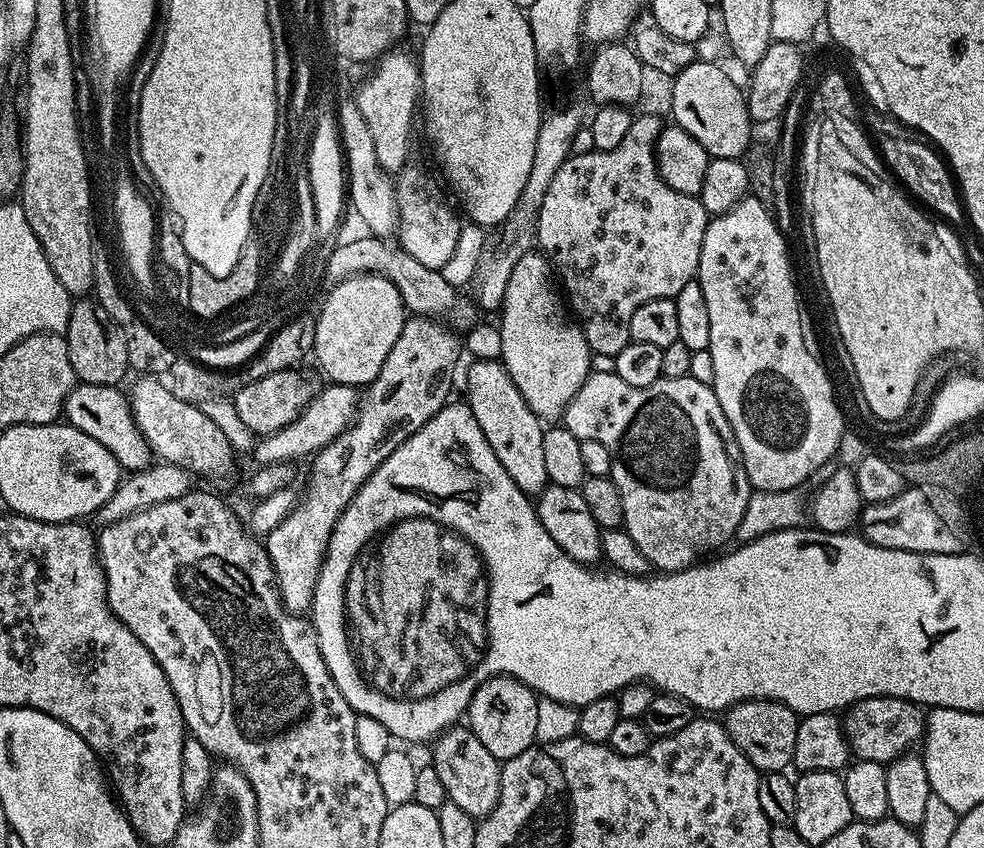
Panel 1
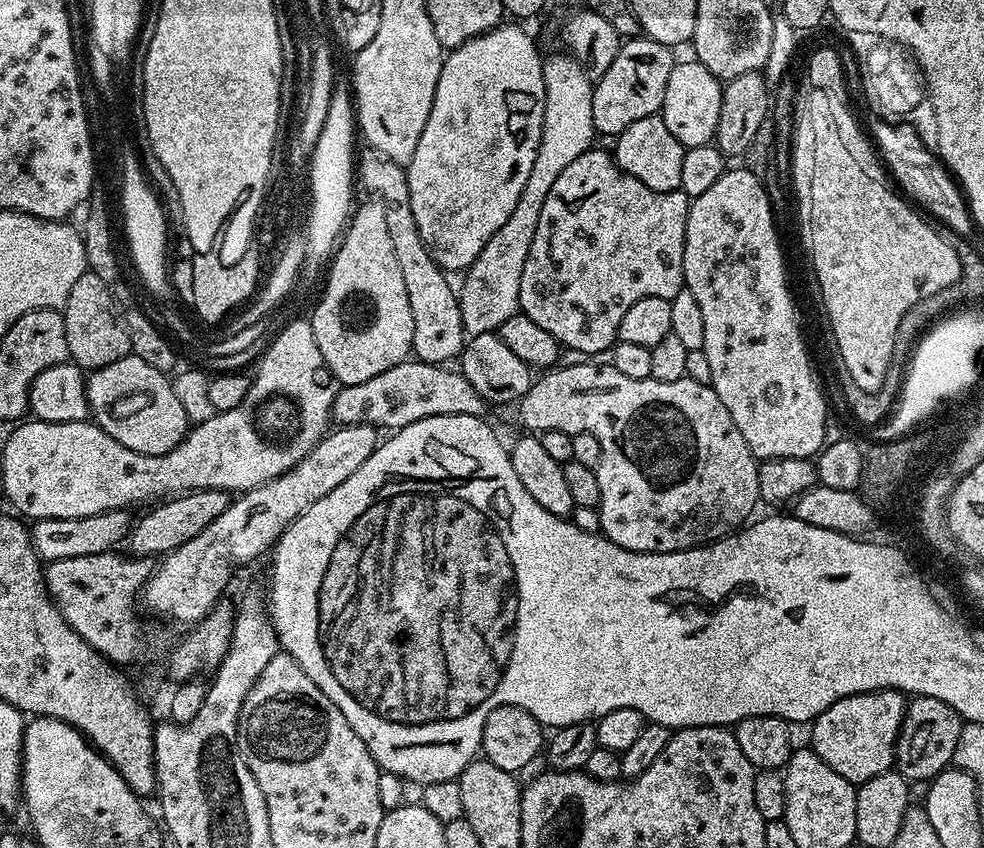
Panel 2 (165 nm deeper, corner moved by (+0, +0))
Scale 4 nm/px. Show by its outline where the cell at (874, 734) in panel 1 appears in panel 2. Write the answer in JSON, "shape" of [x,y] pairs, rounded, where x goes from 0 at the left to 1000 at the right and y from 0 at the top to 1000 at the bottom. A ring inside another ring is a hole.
{"shape":[[[927,821],[919,836],[919,850],[911,871],[910,909],[916,910],[924,922],[946,922],[968,900],[970,884],[974,884],[974,870],[980,856],[981,850],[968,835],[961,833],[961,828],[944,821]]]}

